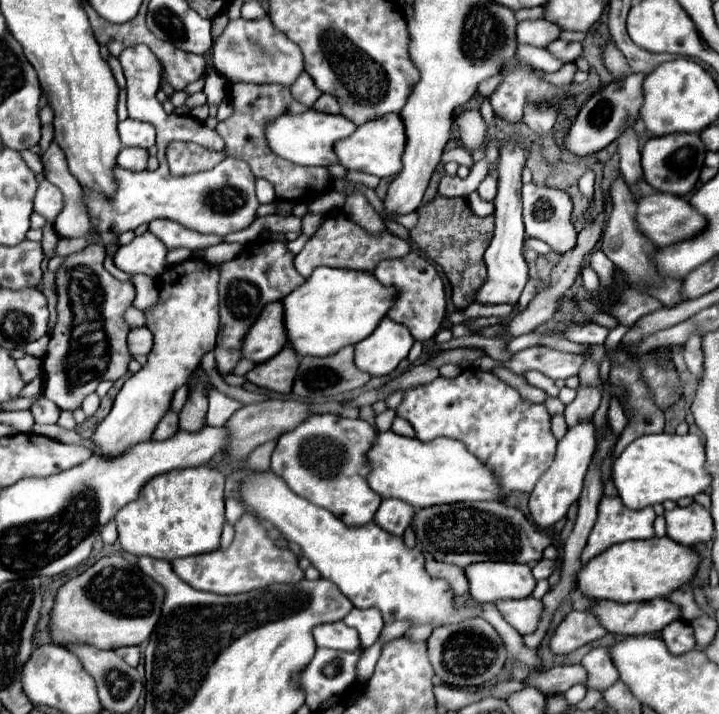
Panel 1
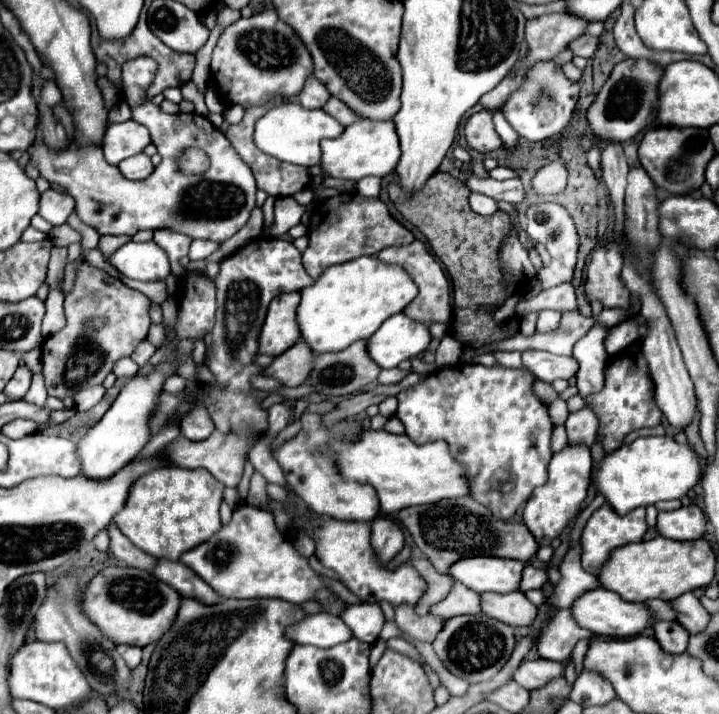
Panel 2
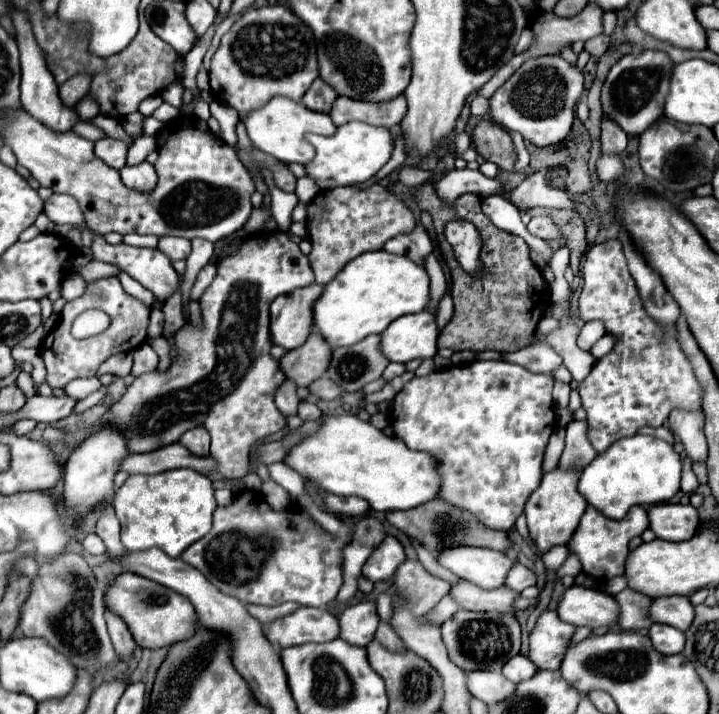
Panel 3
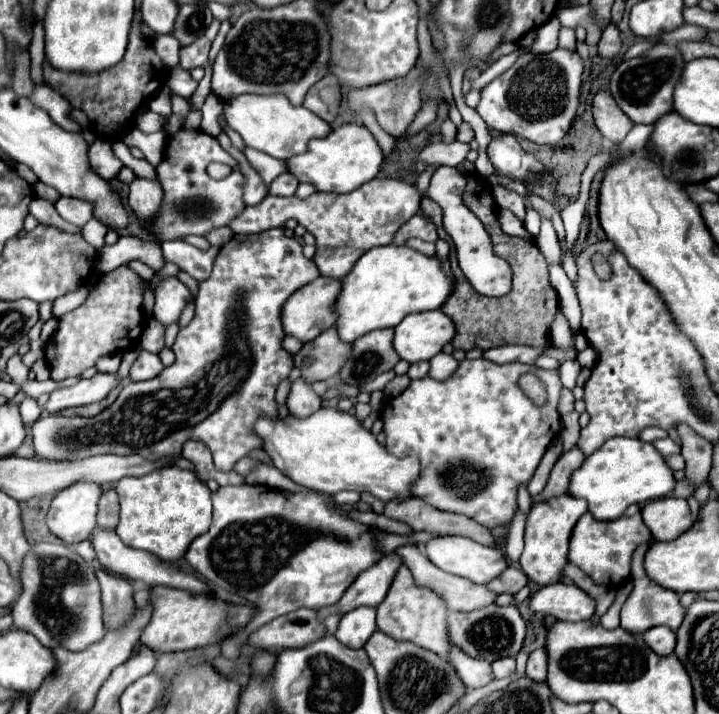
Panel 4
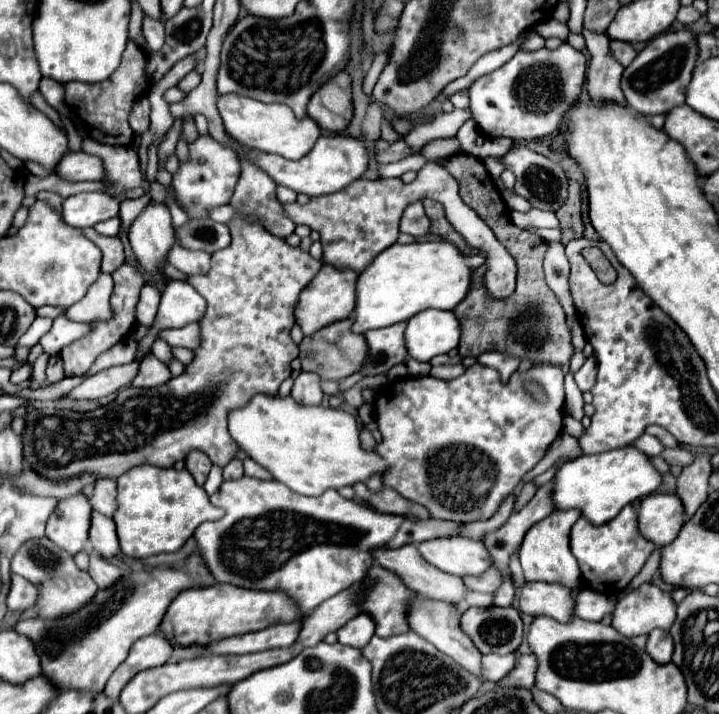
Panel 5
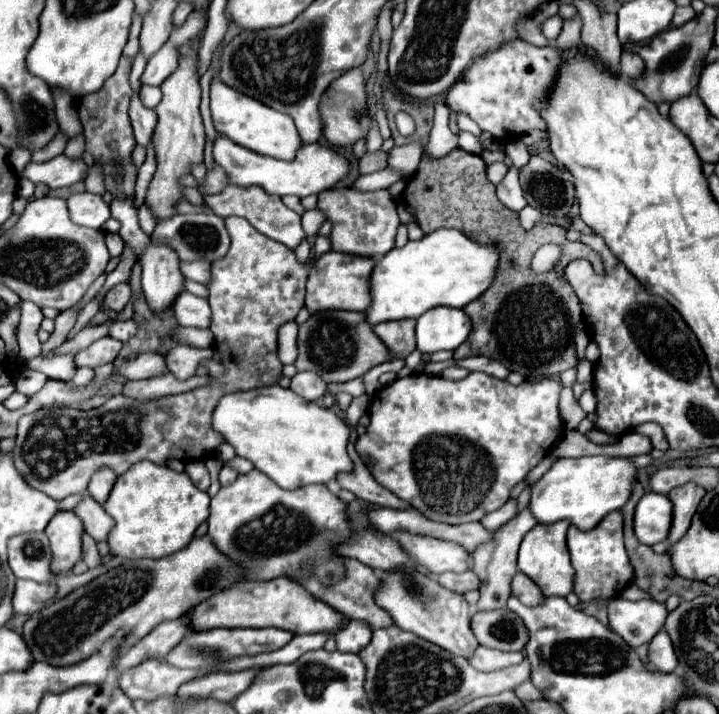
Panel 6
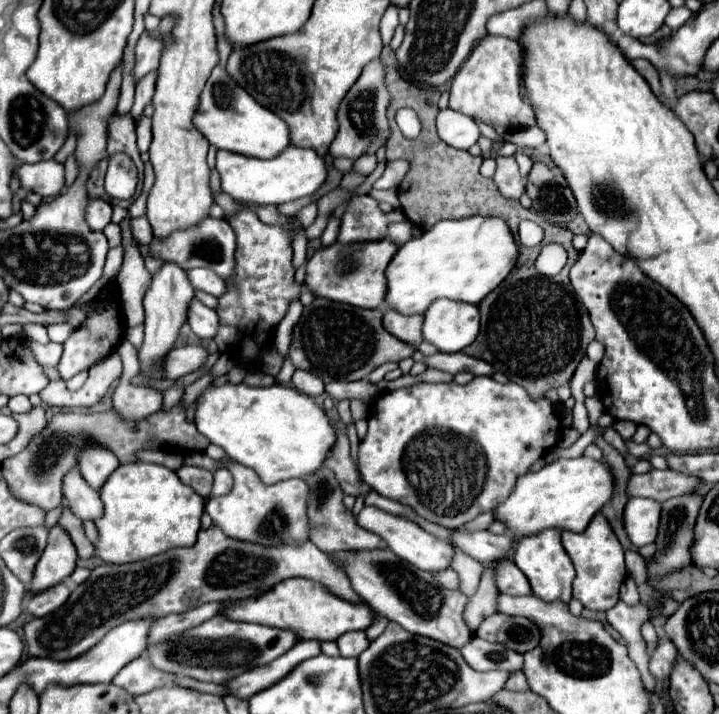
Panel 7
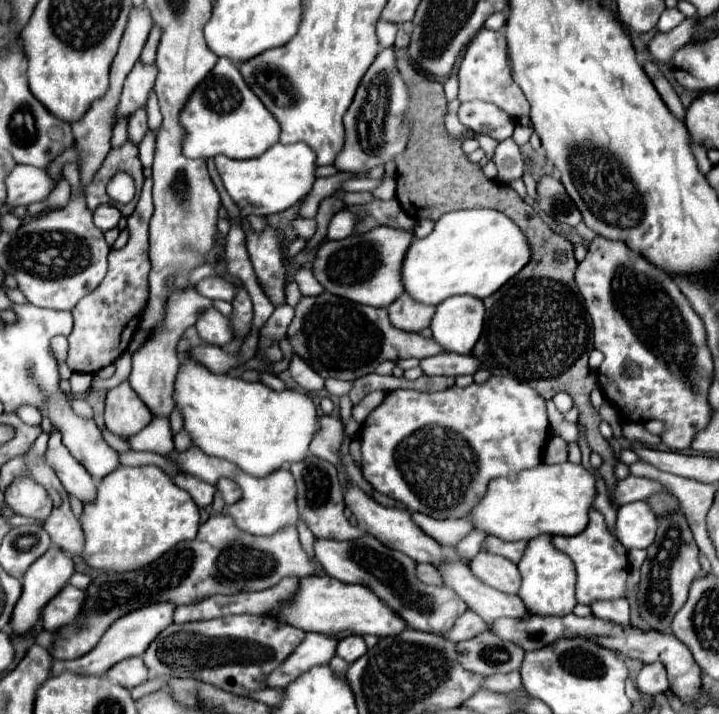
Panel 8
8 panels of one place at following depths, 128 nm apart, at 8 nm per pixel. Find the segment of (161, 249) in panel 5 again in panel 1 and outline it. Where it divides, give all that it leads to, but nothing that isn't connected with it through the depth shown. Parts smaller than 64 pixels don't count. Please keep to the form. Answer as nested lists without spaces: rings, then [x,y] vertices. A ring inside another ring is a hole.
[[[122,148],[116,162],[120,168],[132,170],[132,172],[142,172],[142,170],[146,170],[146,164],[148,164],[148,152],[140,150],[140,148]]]

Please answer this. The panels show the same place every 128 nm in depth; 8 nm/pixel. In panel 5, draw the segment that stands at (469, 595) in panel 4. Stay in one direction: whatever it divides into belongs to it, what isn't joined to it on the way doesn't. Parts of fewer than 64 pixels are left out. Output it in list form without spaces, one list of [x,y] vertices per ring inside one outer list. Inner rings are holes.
[[[406,544],[400,548],[386,548],[386,550],[372,550],[372,558],[376,564],[380,564],[382,568],[394,572],[396,576],[400,576],[400,580],[414,592],[428,596],[432,600],[444,600],[444,602],[452,602],[452,604],[462,604],[464,602],[464,594],[466,594],[466,586],[462,584],[462,580],[458,576],[446,574],[436,570],[432,564],[424,562],[424,558],[420,556],[418,548],[414,544]]]

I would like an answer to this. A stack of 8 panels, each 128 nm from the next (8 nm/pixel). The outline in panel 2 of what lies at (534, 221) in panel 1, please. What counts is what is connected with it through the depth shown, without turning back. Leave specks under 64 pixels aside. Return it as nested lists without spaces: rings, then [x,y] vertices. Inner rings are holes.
[[[470,174],[464,184],[470,188],[470,192],[486,194],[490,198],[496,198],[498,202],[504,200],[510,204],[518,204],[524,198],[524,188],[522,188],[520,178],[498,182],[494,178],[478,178],[476,174]],[[542,202],[542,204],[530,206],[530,210],[526,212],[526,218],[528,218],[526,232],[530,234],[530,238],[544,244],[546,250],[550,252],[550,256],[552,256],[550,266],[544,266],[538,272],[538,278],[542,282],[542,290],[548,290],[548,288],[554,288],[562,282],[572,280],[572,272],[574,272],[574,266],[576,266],[576,252],[578,252],[578,234],[576,234],[576,228],[574,228],[570,214],[560,204]]]

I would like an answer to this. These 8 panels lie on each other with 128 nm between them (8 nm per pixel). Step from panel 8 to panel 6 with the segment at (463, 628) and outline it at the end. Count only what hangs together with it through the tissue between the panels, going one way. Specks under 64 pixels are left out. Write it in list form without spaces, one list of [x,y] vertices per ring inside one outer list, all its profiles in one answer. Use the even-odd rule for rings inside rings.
[[[524,508],[516,518],[512,518],[510,522],[506,522],[502,528],[498,528],[494,532],[494,540],[480,546],[472,558],[474,558],[474,568],[472,572],[478,576],[480,580],[480,600],[476,604],[478,612],[484,610],[496,610],[496,608],[504,608],[506,606],[506,598],[510,598],[510,580],[512,576],[518,572],[516,568],[516,556],[518,556],[518,546],[524,538],[524,534],[534,528],[538,522],[532,518],[532,514],[528,514],[528,508]]]

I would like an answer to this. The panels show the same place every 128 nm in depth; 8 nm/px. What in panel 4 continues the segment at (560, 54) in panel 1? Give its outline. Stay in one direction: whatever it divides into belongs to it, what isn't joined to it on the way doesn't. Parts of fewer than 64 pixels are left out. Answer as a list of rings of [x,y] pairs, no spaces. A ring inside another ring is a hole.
[[[606,26],[600,42],[598,42],[598,54],[602,58],[616,58],[620,54],[620,32],[616,26]]]

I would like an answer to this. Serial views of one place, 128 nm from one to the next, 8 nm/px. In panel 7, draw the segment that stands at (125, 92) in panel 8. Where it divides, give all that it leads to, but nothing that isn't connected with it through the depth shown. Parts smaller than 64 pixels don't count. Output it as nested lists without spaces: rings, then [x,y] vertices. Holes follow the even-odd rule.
[[[144,32],[134,48],[136,54],[136,64],[134,64],[134,82],[142,80],[148,72],[158,68],[158,60],[160,60],[160,50],[164,48],[162,42],[152,40],[148,36],[148,32]]]

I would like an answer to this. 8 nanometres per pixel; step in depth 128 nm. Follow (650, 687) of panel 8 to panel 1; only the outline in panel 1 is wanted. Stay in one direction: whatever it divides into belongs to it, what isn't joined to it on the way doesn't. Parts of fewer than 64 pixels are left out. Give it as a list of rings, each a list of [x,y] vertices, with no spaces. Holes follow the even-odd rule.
[[[676,620],[670,622],[664,630],[662,630],[662,640],[666,642],[668,650],[672,654],[684,654],[690,652],[696,646],[694,634],[692,634],[692,626],[684,620]]]

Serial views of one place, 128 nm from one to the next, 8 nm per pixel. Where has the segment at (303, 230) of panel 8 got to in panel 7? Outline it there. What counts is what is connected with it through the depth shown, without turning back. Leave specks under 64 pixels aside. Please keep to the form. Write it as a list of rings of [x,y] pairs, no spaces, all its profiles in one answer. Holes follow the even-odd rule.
[[[308,204],[308,206],[304,206],[304,208],[298,212],[298,218],[300,218],[302,226],[304,226],[304,228],[308,228],[308,226],[316,220],[316,214],[318,214],[316,204]]]

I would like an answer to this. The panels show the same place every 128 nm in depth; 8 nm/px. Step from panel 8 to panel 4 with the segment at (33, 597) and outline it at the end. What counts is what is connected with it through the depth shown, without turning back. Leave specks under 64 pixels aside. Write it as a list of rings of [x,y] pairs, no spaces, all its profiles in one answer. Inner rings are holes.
[[[88,482],[70,486],[54,496],[46,516],[48,530],[64,544],[78,544],[88,540],[96,528],[96,504],[102,488]]]

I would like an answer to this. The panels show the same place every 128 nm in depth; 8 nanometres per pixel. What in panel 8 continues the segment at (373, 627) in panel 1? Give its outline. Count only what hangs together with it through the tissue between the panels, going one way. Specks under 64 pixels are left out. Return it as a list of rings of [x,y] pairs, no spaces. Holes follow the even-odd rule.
[[[352,636],[352,638],[344,638],[344,640],[338,642],[336,654],[338,654],[340,658],[344,658],[346,662],[352,664],[352,662],[356,662],[366,650],[368,650],[368,648],[366,648],[364,638],[356,638],[356,636]]]

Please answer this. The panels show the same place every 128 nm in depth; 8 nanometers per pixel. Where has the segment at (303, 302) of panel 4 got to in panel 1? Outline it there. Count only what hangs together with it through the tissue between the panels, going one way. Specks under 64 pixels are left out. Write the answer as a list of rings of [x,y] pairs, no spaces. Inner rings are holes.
[[[278,300],[264,306],[260,318],[252,324],[244,338],[242,352],[246,358],[260,364],[276,356],[286,346],[286,342],[288,338],[284,336],[284,306]]]

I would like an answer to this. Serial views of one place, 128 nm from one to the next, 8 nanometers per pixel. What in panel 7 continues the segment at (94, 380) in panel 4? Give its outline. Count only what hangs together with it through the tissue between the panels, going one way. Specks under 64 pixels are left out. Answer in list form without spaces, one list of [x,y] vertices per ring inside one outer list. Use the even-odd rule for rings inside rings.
[[[200,344],[174,348],[164,362],[164,378],[180,378],[188,372],[194,372],[204,366],[206,358],[208,358],[208,350]]]

